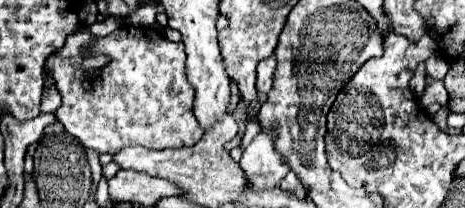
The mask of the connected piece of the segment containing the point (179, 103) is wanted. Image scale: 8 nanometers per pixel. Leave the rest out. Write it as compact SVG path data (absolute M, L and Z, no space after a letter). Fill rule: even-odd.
M80 26L44 66L46 78L62 96L62 104L54 116L68 134L78 138L86 148L98 152L116 154L122 146L132 144L150 150L194 146L204 132L192 114L194 90L186 80L184 62L186 54L182 42L170 42L154 28L118 28L104 38L96 38L90 34L88 26ZM98 54L108 56L110 62L100 68L100 76L90 78L84 60ZM88 80L90 90L84 88Z

